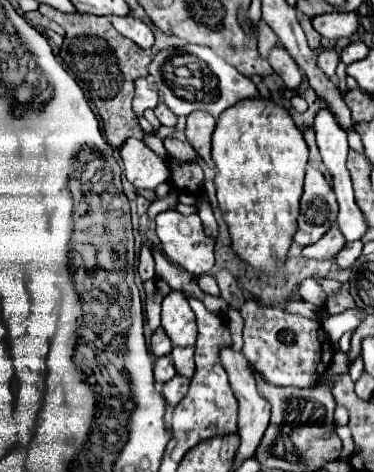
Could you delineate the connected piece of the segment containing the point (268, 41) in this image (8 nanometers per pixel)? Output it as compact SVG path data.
M259 22L259 54L263 58L269 56L271 48L277 44L277 38L275 38L275 32L265 24L265 22Z

